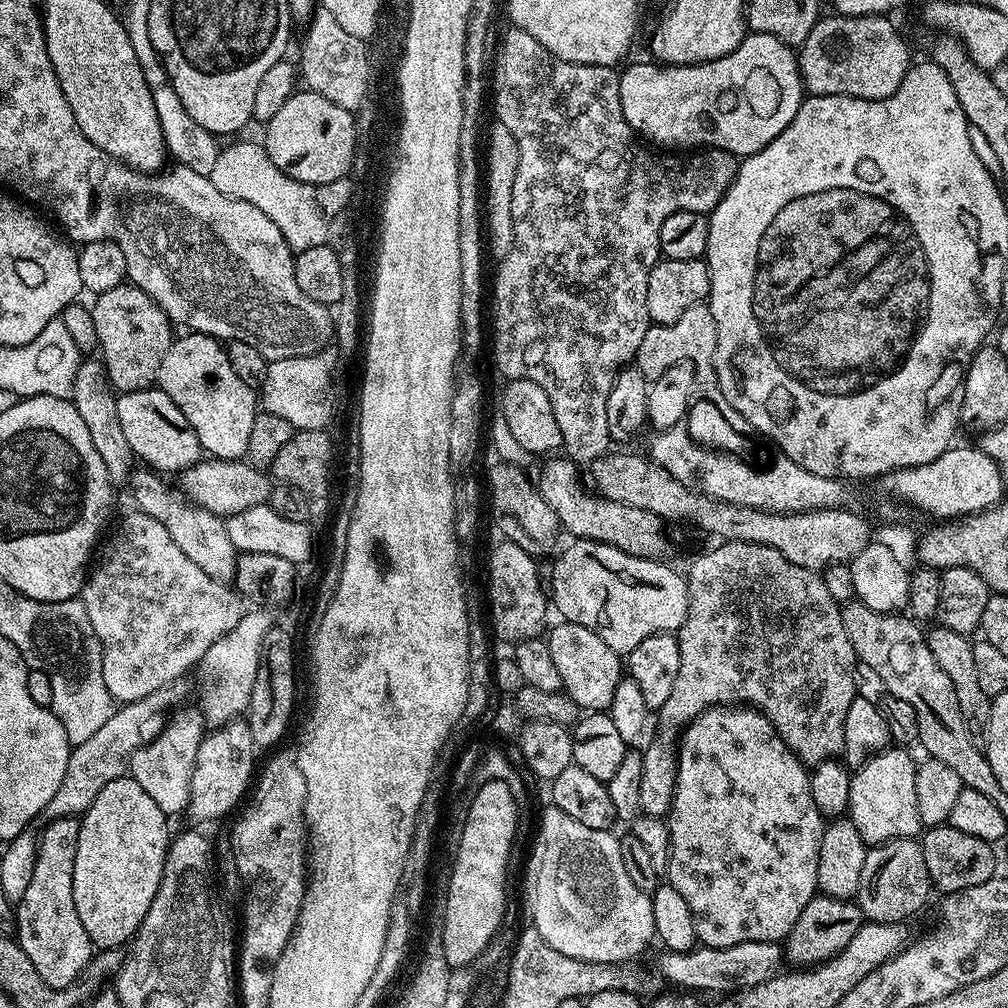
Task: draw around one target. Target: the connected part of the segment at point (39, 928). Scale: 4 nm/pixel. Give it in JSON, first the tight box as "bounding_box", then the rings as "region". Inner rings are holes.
{"bounding_box":[14,816,94,988],"region":[[[67,816],[47,826],[38,836],[34,878],[30,878],[26,894],[14,908],[14,936],[26,950],[26,958],[34,962],[34,970],[42,974],[42,982],[51,988],[65,988],[84,973],[92,961],[94,945],[78,919],[78,906],[74,906],[74,858],[78,854],[80,820]]]}

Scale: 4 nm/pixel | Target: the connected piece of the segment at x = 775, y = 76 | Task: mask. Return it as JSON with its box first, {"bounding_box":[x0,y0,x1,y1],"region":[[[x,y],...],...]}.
{"bounding_box":[618,32,806,158],"region":[[[752,32],[745,35],[733,52],[710,62],[663,66],[651,63],[629,63],[629,68],[619,73],[618,94],[622,114],[637,137],[653,140],[648,141],[653,145],[665,144],[668,150],[696,150],[707,145],[708,148],[723,148],[737,158],[753,156],[767,141],[778,138],[778,134],[786,130],[794,114],[798,114],[800,103],[806,99],[800,62],[793,45],[784,44],[770,34]]]}

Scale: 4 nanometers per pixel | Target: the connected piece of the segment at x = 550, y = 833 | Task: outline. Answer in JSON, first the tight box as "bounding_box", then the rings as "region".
{"bounding_box":[528,806,656,964],"region":[[[551,806],[545,807],[546,810],[540,816],[540,829],[536,832],[536,841],[532,844],[532,853],[528,856],[528,908],[532,911],[531,927],[542,934],[544,941],[558,954],[566,954],[570,958],[578,958],[582,962],[606,962],[607,964],[622,964],[631,961],[648,943],[653,943],[656,931],[654,930],[654,910],[652,909],[652,898],[649,893],[644,892],[638,886],[634,886],[634,878],[626,874],[626,866],[622,866],[622,850],[620,842],[611,831],[590,830],[590,826],[582,826],[570,814]]]}

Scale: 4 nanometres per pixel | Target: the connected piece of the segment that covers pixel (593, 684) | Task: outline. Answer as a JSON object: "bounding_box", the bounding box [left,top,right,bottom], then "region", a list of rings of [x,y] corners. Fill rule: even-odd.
{"bounding_box":[546,622,622,713],"region":[[[560,622],[550,632],[546,636],[550,658],[554,658],[554,666],[562,677],[560,687],[568,699],[576,703],[577,709],[587,710],[589,713],[608,710],[611,699],[614,698],[615,687],[622,679],[621,653],[610,650],[610,646],[606,646],[606,642],[598,638],[598,634],[581,624]]]}

